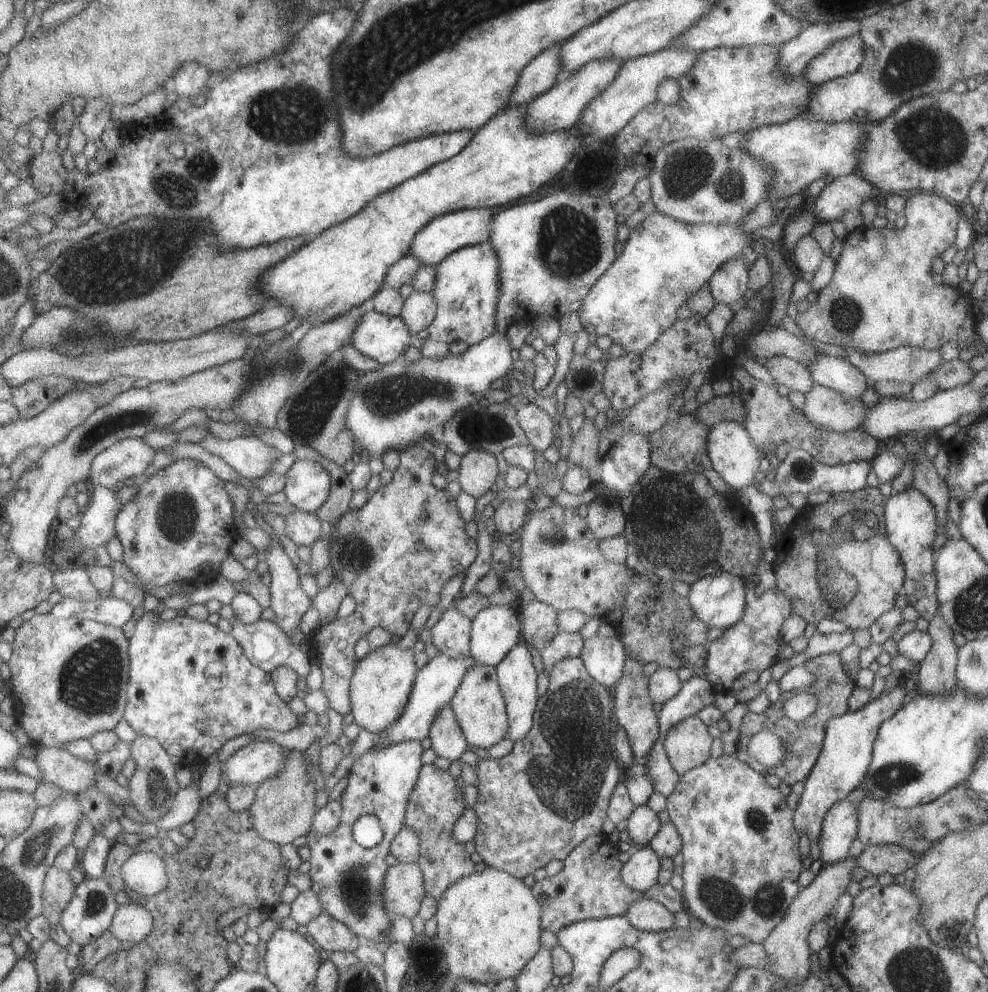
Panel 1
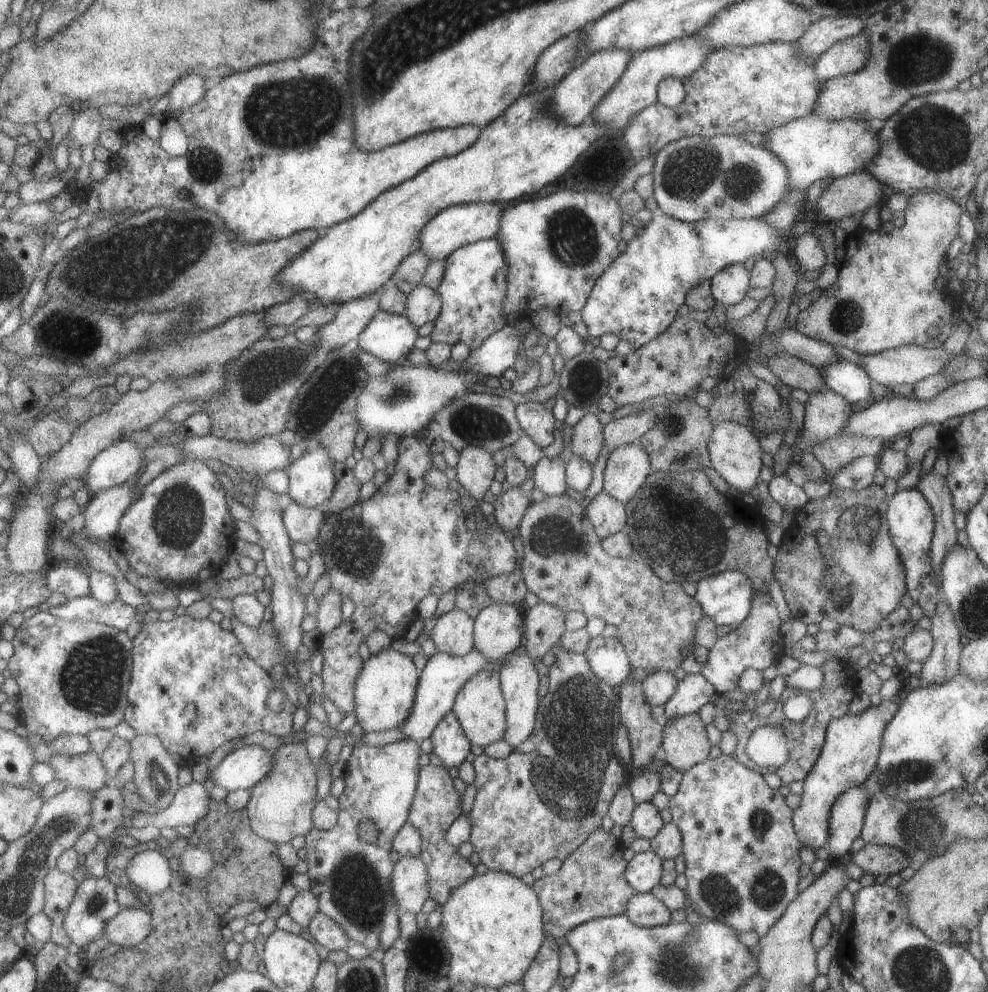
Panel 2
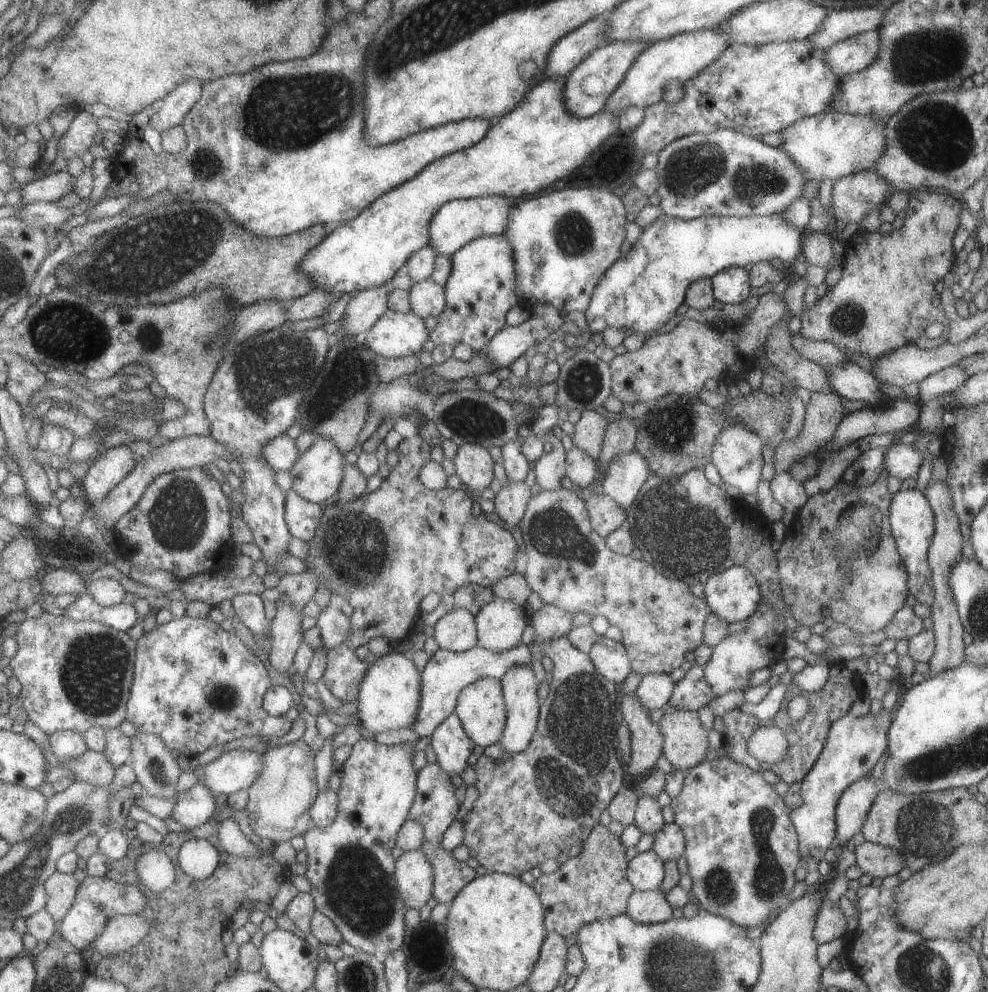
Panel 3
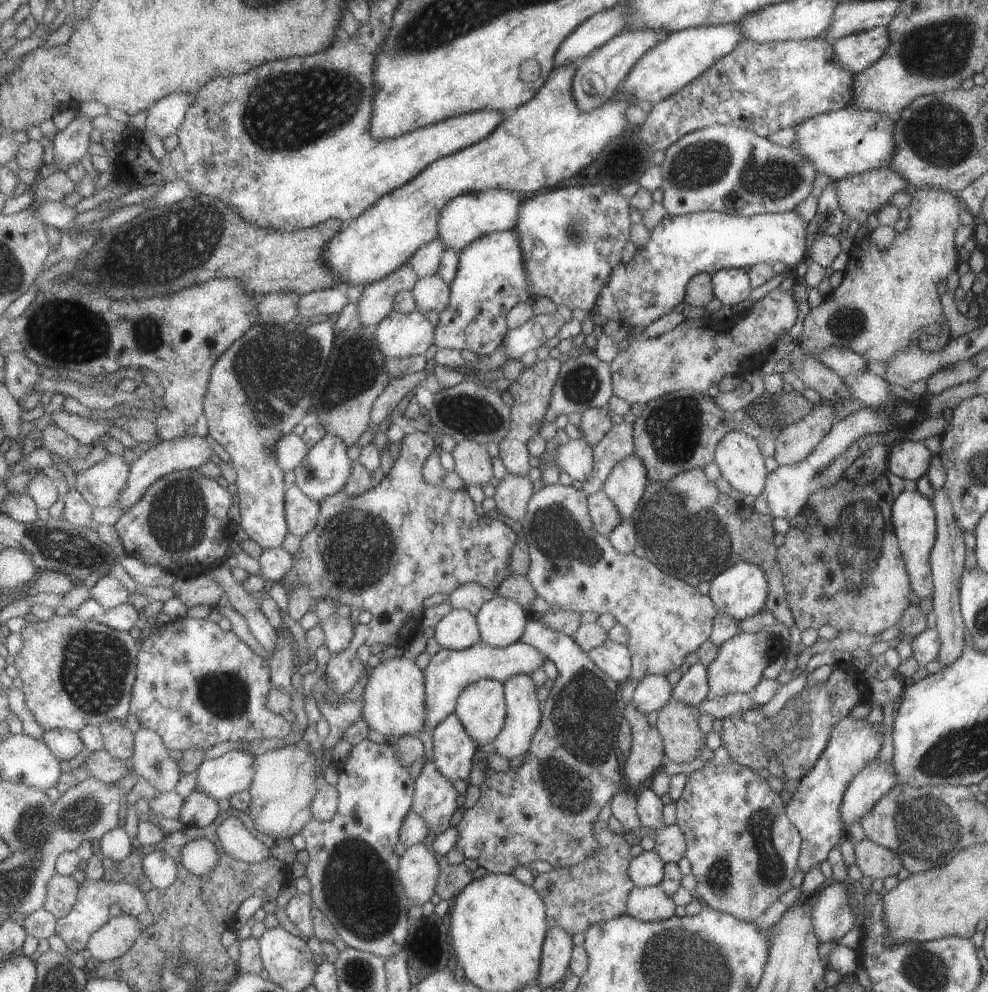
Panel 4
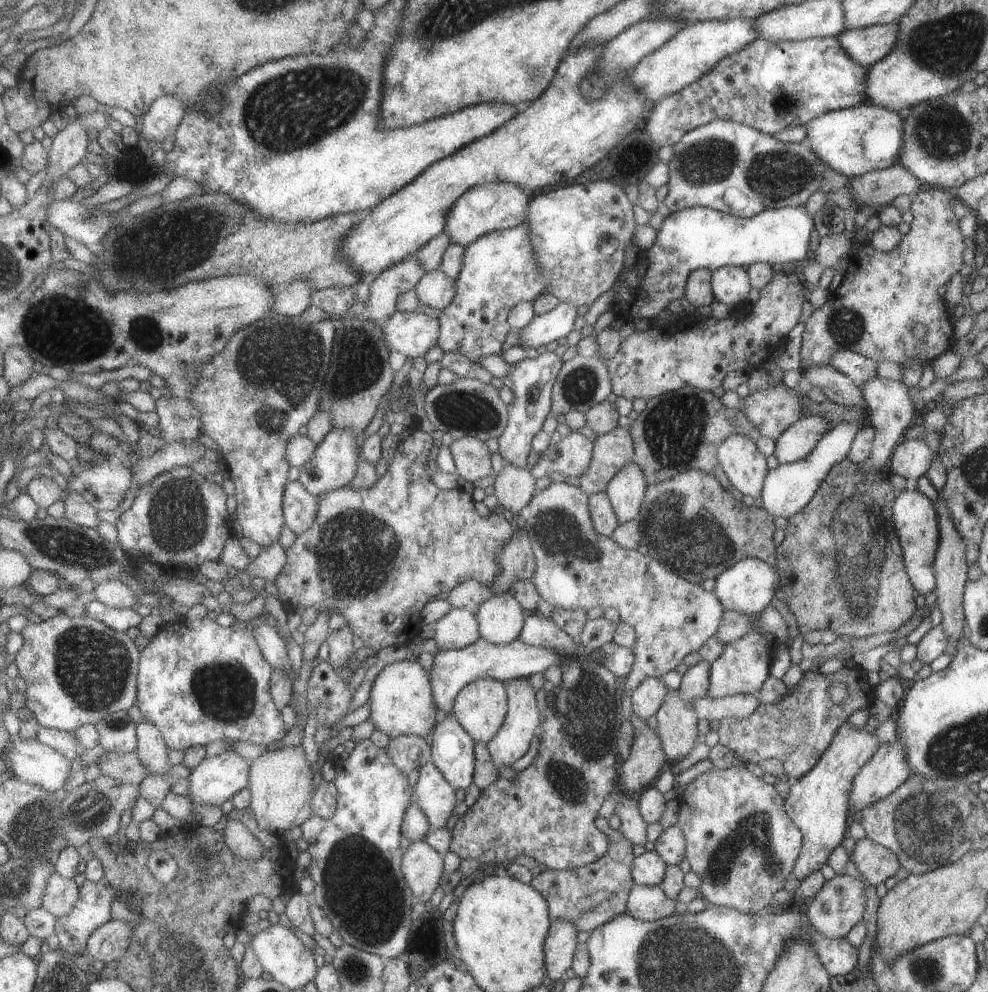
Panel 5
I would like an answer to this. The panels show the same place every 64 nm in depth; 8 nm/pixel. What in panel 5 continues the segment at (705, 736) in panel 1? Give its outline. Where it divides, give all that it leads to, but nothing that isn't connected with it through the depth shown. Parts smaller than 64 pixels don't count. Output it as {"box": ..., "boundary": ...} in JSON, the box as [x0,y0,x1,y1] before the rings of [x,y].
{"box":[655,689,700,763],"boundary":[[[669,689],[661,706],[655,712],[656,733],[660,738],[660,743],[667,758],[668,763],[678,762],[684,759],[693,750],[693,747],[700,742],[697,734],[697,715],[691,701],[684,699],[674,689]]]}

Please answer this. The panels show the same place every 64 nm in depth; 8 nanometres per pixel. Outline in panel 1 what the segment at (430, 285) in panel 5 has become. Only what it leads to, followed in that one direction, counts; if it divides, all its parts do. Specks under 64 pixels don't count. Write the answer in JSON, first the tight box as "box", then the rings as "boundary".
{"box":[401,291,438,334],"boundary":[[[415,291],[403,305],[401,318],[414,334],[433,324],[438,313],[438,304],[434,294]]]}

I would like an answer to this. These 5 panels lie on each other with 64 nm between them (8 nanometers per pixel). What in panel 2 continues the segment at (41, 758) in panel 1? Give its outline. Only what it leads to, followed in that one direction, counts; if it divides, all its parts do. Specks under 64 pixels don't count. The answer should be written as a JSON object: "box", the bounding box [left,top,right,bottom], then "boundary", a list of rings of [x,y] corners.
{"box":[48,751,111,791],"boundary":[[[94,751],[82,756],[65,756],[53,752],[48,764],[54,770],[54,778],[64,780],[67,786],[96,791],[111,784],[101,756]]]}

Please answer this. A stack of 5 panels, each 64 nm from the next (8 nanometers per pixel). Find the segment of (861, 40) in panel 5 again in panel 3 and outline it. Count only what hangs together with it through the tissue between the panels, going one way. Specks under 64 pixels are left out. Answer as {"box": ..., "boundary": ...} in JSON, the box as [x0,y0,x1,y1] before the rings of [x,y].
{"box":[823,29,879,79],"boundary":[[[871,29],[832,44],[823,60],[828,69],[839,79],[846,74],[860,71],[868,64],[879,49],[879,32]]]}

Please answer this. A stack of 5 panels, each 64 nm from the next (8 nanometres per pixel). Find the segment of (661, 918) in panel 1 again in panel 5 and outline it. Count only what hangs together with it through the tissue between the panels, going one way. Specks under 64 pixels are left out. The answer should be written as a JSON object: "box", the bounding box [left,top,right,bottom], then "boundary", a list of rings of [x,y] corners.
{"box":[626,885,674,922],"boundary":[[[635,885],[626,899],[626,914],[652,922],[673,914],[674,904],[657,885]]]}

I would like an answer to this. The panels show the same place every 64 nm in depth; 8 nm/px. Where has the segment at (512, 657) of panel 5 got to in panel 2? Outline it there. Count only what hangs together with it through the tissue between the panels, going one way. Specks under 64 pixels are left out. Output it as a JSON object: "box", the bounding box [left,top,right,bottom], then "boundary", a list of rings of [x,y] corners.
{"box":[400,650,507,741],"boundary":[[[473,650],[469,652],[467,656],[454,656],[445,652],[437,652],[428,661],[427,667],[422,671],[422,676],[419,682],[418,697],[415,702],[414,713],[411,714],[411,718],[407,718],[409,722],[405,722],[401,726],[400,730],[405,733],[409,739],[415,741],[422,741],[426,738],[431,739],[437,726],[443,722],[451,710],[454,710],[455,702],[457,702],[457,696],[463,686],[475,678],[475,674],[481,674],[482,672],[497,673],[500,674],[503,670],[503,664],[507,662],[506,658],[487,658],[487,654],[483,654],[482,651]]]}

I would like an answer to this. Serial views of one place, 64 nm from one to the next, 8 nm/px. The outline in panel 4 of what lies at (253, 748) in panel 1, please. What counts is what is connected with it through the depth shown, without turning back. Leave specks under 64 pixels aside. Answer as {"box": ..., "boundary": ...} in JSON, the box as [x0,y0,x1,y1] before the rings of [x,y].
{"box":[196,750,255,801],"boundary":[[[231,750],[219,758],[206,759],[196,773],[196,788],[217,801],[230,800],[235,794],[251,789],[255,778],[255,756],[249,752]]]}

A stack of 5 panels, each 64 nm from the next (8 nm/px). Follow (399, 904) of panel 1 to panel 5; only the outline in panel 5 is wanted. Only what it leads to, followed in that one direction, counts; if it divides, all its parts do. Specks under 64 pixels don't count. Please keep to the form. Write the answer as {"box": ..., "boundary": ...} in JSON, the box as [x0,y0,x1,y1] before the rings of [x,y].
{"box":[402,840,445,902],"boundary":[[[426,840],[411,842],[406,849],[402,869],[417,900],[429,902],[439,888],[445,872],[445,860]]]}

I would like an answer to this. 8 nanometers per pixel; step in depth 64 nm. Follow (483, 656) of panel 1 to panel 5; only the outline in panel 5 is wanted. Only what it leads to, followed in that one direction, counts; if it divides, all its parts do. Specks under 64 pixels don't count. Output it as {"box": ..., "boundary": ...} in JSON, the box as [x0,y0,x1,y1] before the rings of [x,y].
{"box":[478,592,529,645],"boundary":[[[511,592],[495,594],[478,612],[480,633],[496,645],[506,645],[520,638],[529,615]]]}

